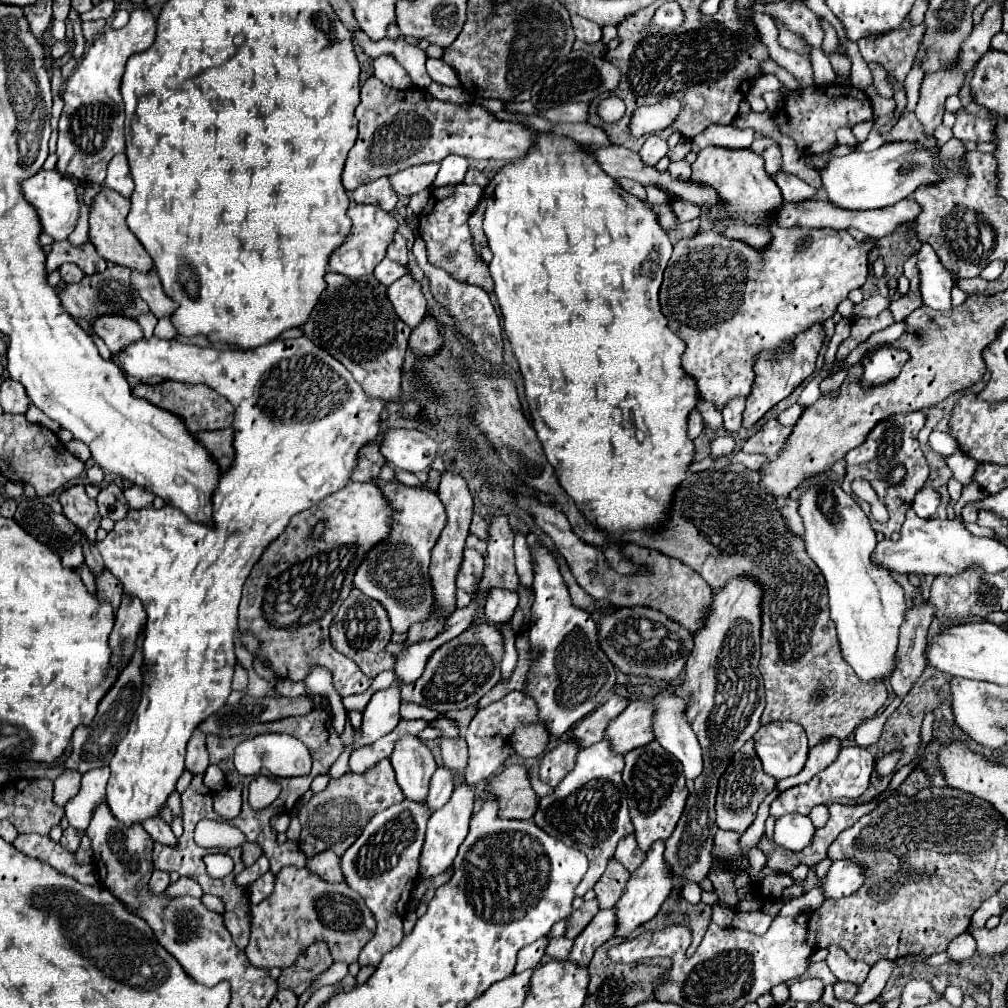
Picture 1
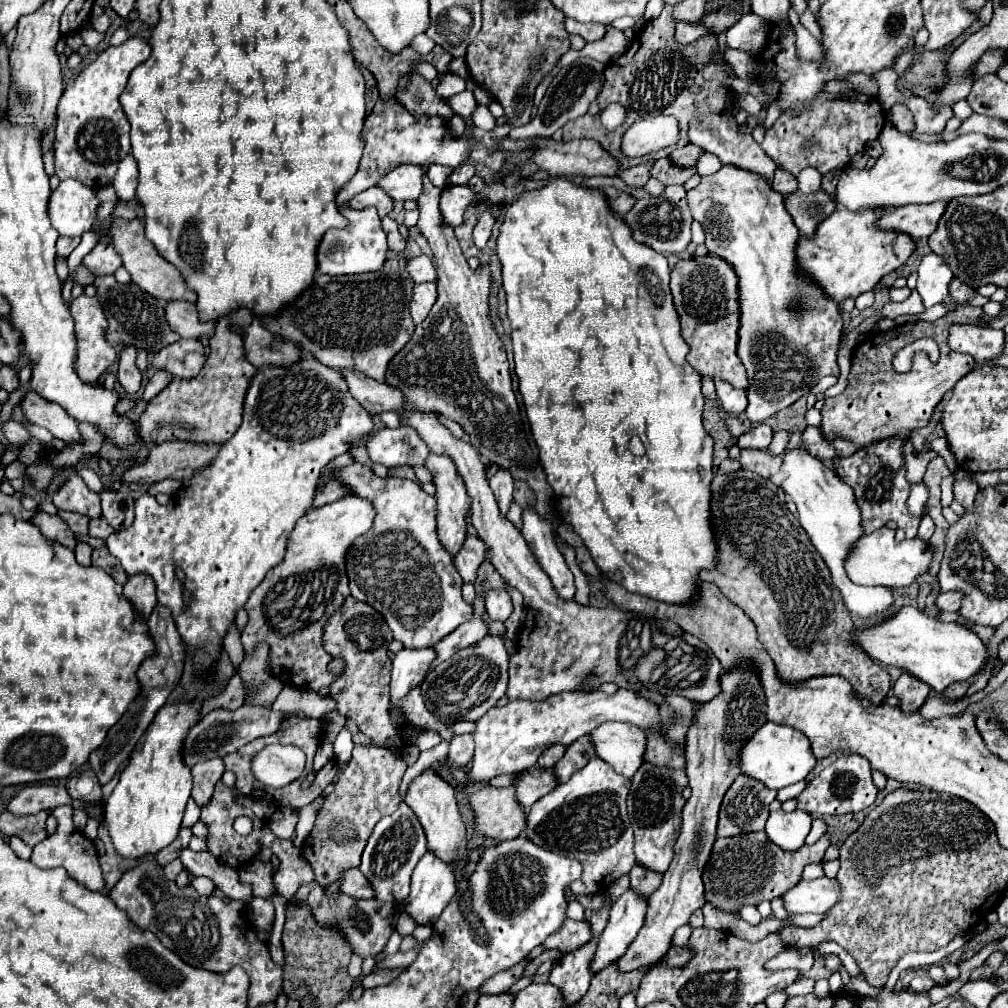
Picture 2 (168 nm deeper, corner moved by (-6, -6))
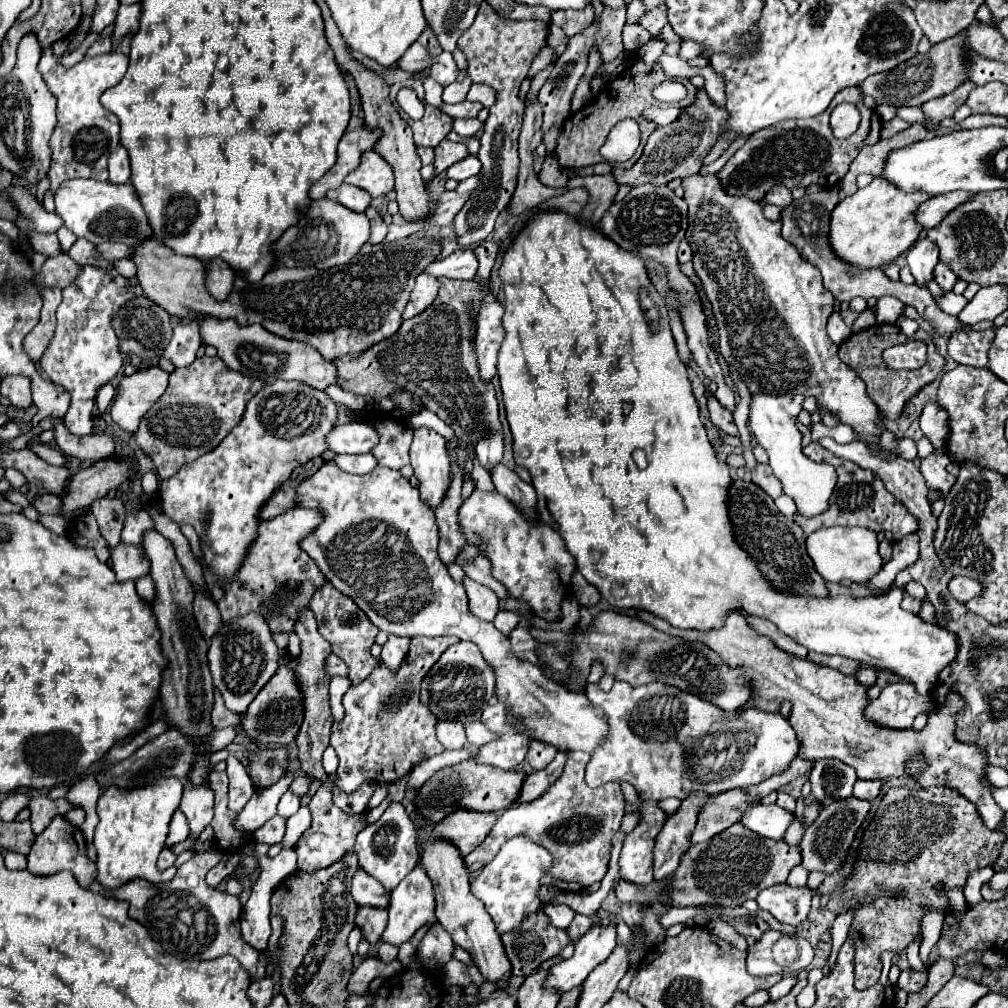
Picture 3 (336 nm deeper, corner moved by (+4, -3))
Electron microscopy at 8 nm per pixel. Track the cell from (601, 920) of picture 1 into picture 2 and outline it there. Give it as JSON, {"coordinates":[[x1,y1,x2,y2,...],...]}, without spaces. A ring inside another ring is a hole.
{"coordinates":[[594,936,586,946,562,956,550,972,548,980,562,990,568,1004,576,1004,590,986,590,980,594,976,590,970,590,962,592,954,596,954,596,938,600,936]]}

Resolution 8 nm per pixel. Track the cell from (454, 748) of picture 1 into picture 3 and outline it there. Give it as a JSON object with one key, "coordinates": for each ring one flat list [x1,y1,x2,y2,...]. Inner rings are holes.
{"coordinates":[[440,719,436,723,436,737,446,749,462,749,466,745,466,731,460,721]]}

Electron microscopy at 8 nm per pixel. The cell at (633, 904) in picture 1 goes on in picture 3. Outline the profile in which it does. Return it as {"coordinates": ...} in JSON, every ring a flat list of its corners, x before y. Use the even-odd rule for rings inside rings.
{"coordinates":[[600,919,598,927,592,927,576,943,574,955,566,961,556,961,548,969,544,987,556,993,566,993,578,985,612,953,616,947,616,927,608,919]]}

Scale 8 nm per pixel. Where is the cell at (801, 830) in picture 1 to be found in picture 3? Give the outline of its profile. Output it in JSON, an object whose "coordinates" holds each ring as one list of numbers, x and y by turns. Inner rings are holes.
{"coordinates":[[756,803,750,811,746,811,746,815,742,815,740,823,746,829,750,829,762,837,782,839,784,831,788,829,792,819,794,819,794,815,788,813,786,809,778,807,778,805]]}

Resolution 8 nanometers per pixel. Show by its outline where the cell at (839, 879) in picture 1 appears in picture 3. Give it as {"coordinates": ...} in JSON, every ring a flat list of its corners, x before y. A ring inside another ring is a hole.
{"coordinates":[[786,883,772,885,760,891,756,903,762,911,768,911,776,921,786,925,800,925,810,911,812,893,808,887,790,887]]}

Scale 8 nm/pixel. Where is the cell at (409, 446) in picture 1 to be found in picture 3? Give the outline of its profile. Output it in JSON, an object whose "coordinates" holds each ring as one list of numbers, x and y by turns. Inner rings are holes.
{"coordinates":[[338,423,326,435,326,443,334,453,370,453,378,443,378,435,366,423]]}

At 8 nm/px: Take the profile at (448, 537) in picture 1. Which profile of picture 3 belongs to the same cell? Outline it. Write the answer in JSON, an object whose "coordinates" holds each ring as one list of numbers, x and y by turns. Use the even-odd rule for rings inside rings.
{"coordinates":[[428,427,414,429,410,465,420,481,422,499,434,509,450,485,450,459,446,453,446,439]]}

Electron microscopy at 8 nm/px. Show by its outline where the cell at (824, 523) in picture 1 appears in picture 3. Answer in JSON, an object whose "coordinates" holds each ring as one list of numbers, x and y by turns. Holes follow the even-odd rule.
{"coordinates":[[752,393,750,401,750,429,758,441,770,455,770,467,774,475,782,481,784,493,796,501,798,513,806,517,820,515,828,509,828,499,836,485,836,471,826,463,814,463,802,453,802,435,796,427,796,417,802,411,802,395,764,395]]}

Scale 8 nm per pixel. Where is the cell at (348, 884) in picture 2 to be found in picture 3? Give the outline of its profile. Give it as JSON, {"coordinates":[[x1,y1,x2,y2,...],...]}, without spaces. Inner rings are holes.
{"coordinates":[[358,869,352,879,352,897,358,905,370,907,388,907,390,891,386,891,372,875]]}

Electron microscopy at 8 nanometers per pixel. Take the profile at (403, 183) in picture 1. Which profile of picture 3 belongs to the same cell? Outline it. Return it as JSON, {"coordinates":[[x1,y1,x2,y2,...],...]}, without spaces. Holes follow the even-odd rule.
{"coordinates":[[366,151,366,155,362,155,362,163,358,165,358,169,352,171,344,179,344,183,360,187,372,197,382,197,394,189,394,173,376,151]]}

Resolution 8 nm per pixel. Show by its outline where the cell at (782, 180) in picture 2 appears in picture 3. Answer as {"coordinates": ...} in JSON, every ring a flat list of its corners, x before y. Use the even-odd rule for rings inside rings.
{"coordinates":[[776,185,772,187,772,191,766,195,764,199,768,205,778,205,778,207,788,207,792,203,792,193,784,187,784,185]]}

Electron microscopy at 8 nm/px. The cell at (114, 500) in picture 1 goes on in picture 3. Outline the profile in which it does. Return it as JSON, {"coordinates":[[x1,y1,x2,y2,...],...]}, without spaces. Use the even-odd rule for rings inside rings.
{"coordinates":[[102,497,102,499,94,501,90,511,96,515,100,533,106,539,108,547,110,549,116,547,120,543,120,531,122,531,122,523,126,517,122,501,116,497]]}

